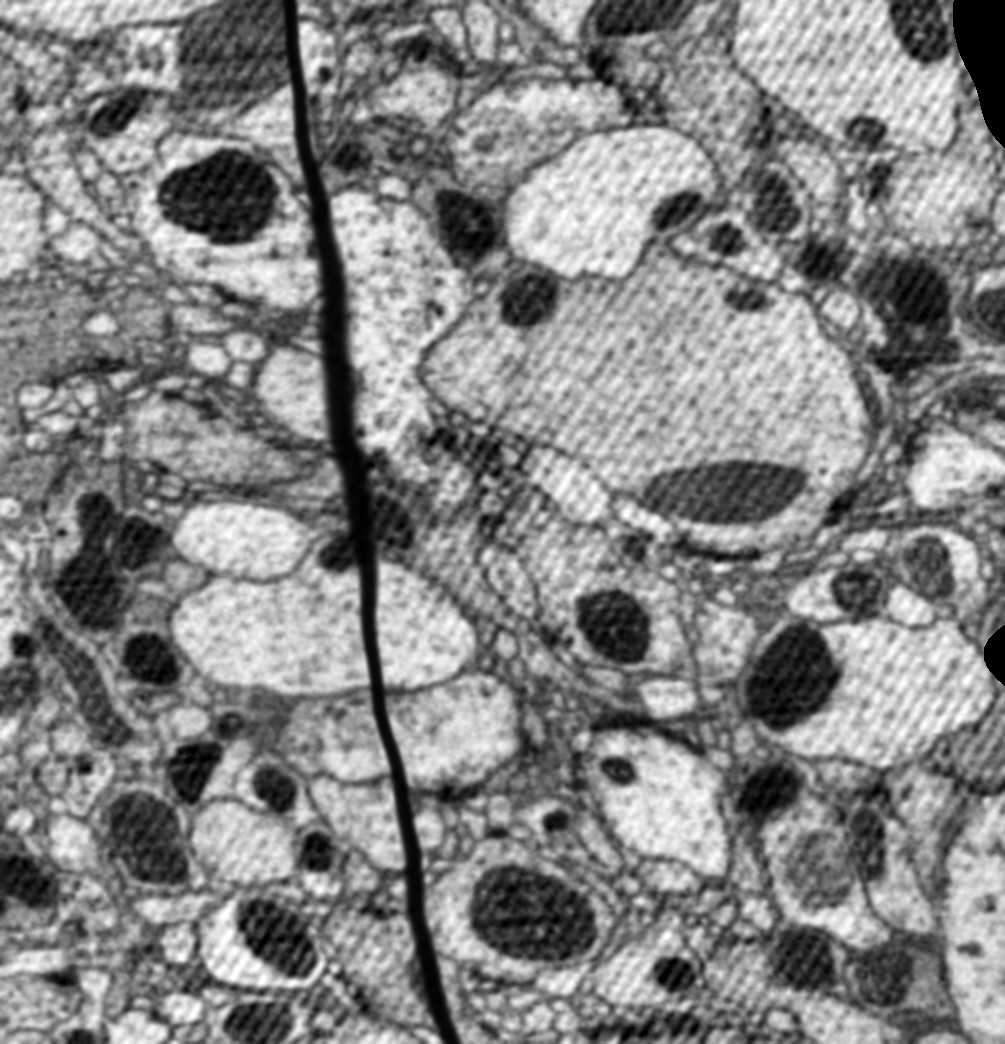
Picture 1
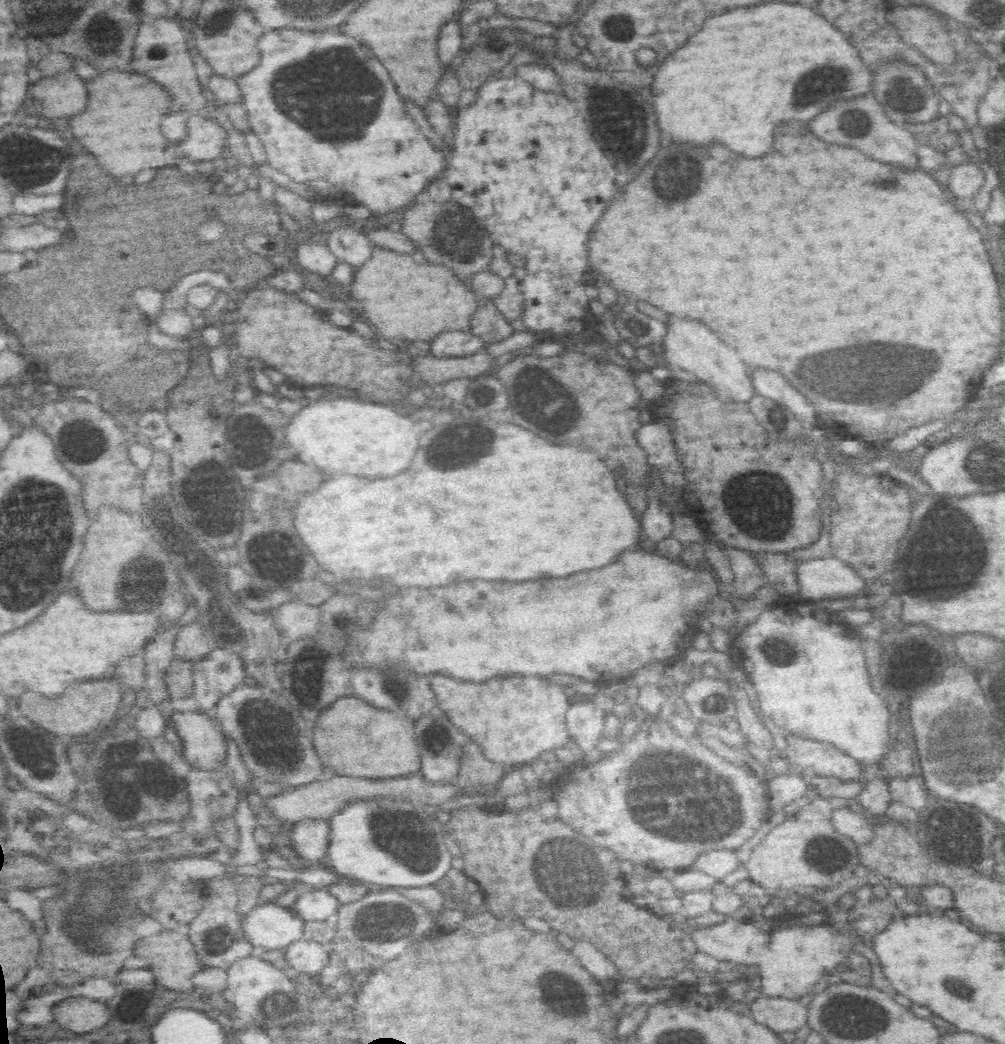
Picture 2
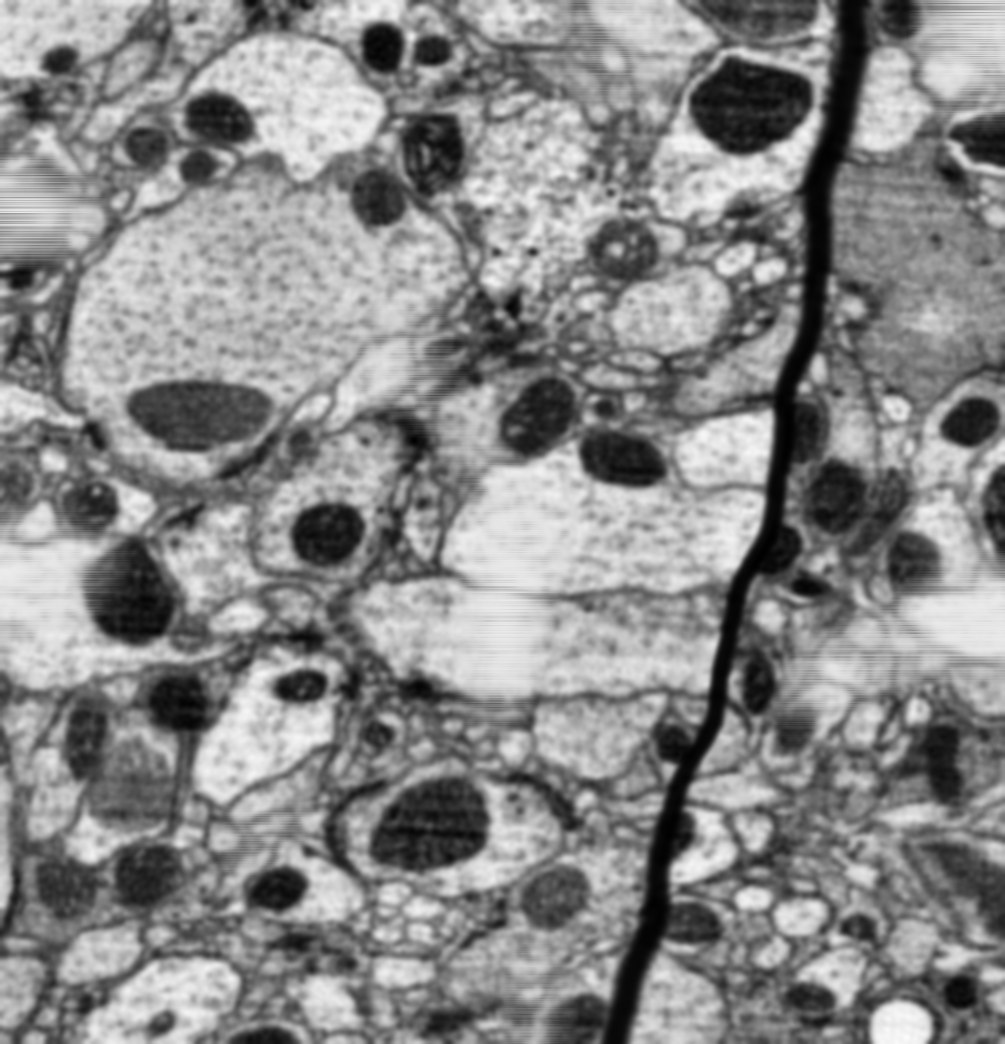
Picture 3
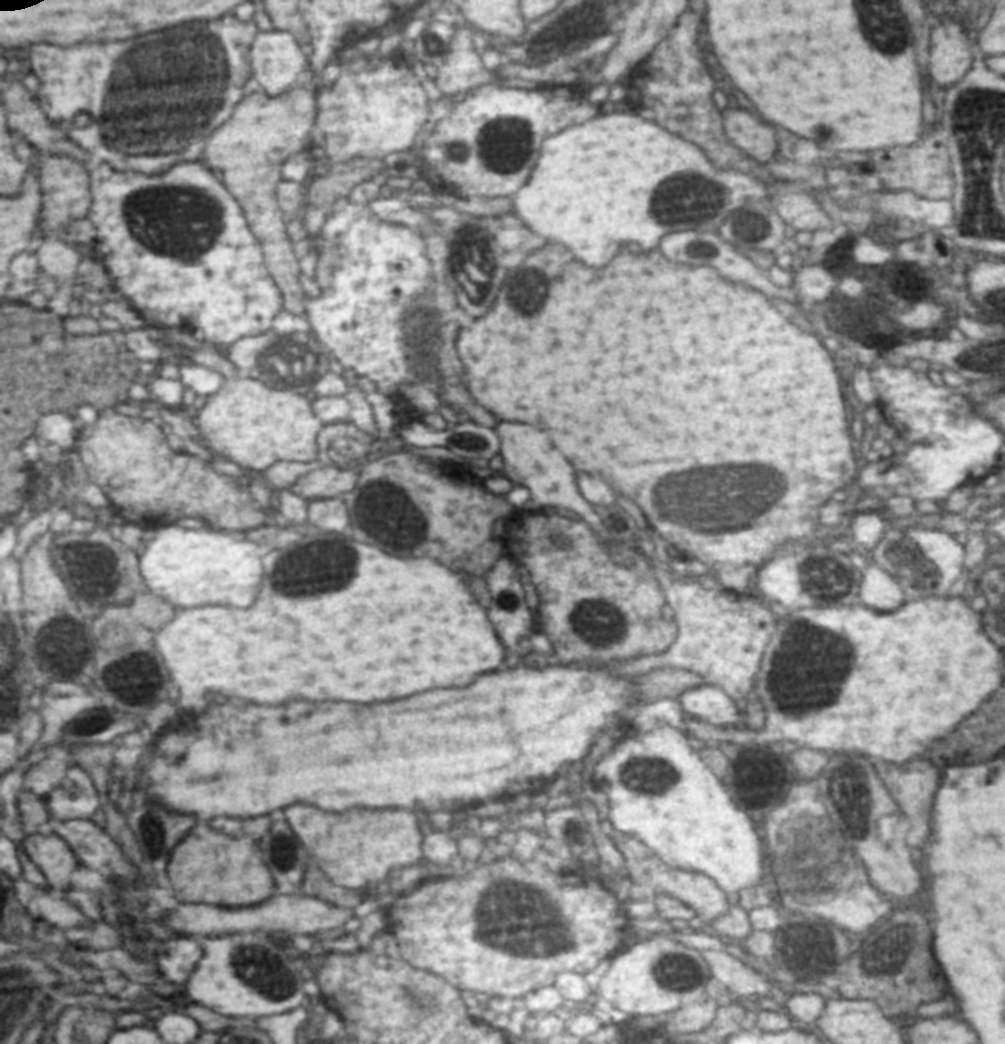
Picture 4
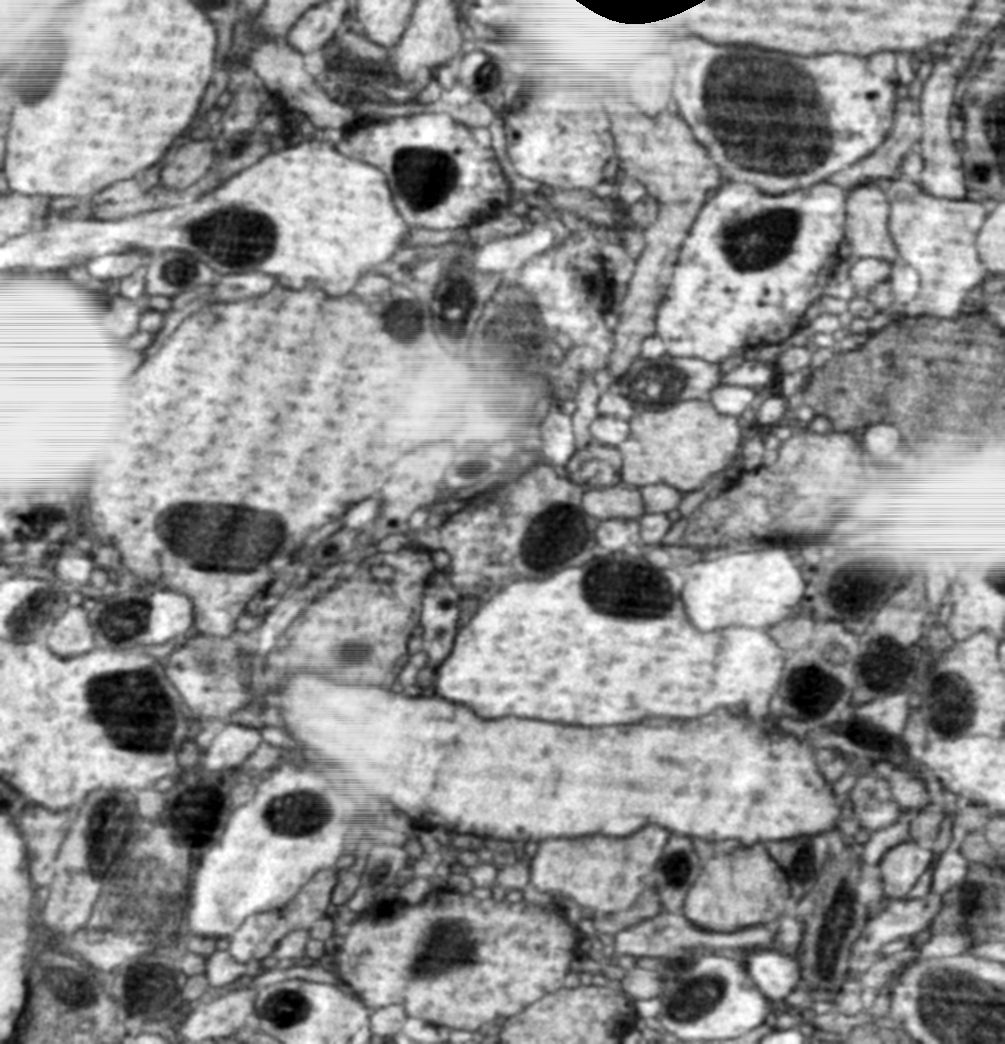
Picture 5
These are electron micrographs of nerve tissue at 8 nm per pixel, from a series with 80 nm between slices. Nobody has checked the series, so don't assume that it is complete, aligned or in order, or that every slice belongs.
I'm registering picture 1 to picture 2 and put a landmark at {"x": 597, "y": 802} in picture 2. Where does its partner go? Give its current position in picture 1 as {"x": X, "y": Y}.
{"x": 436, "y": 916}

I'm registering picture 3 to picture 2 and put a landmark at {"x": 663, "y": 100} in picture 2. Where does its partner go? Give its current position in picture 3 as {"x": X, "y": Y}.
{"x": 391, "y": 128}

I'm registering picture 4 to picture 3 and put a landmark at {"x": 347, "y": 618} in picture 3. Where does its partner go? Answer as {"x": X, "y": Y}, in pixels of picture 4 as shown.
{"x": 587, "y": 712}

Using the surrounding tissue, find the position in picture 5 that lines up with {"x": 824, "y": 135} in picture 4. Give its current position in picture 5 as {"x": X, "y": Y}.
{"x": 106, "y": 180}

